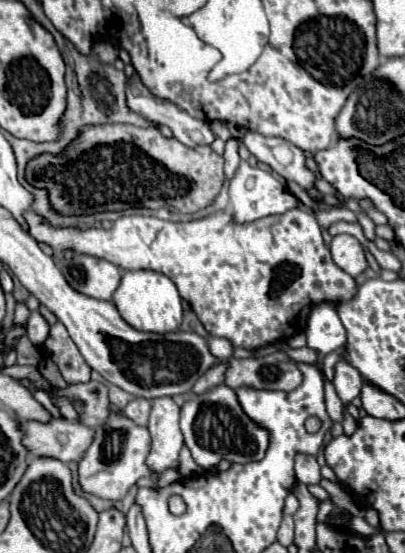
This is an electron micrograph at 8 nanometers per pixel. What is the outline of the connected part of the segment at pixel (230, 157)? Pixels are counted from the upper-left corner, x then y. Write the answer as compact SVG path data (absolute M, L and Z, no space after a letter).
M235 140L227 142L223 158L225 158L225 176L227 176L227 180L231 180L237 172L237 166L239 166L239 154L237 154L237 142Z

